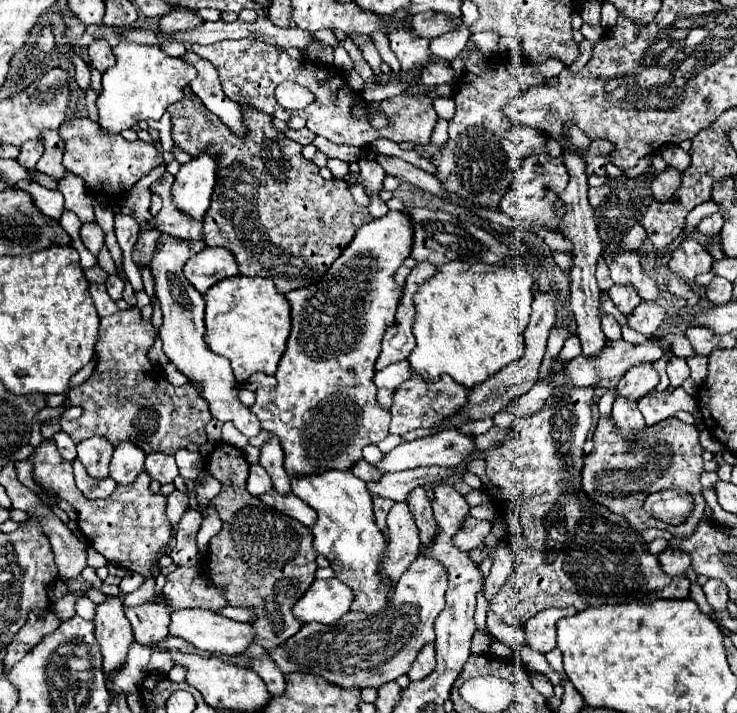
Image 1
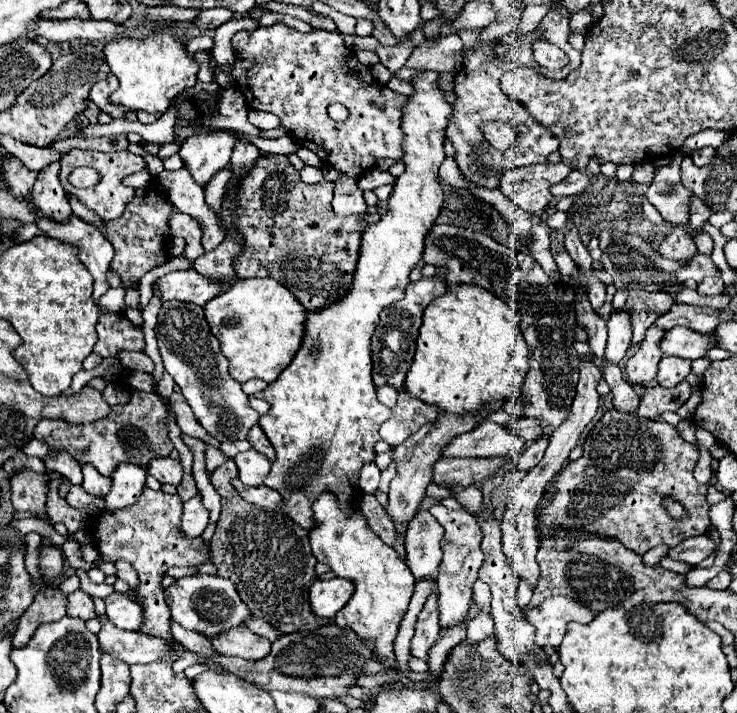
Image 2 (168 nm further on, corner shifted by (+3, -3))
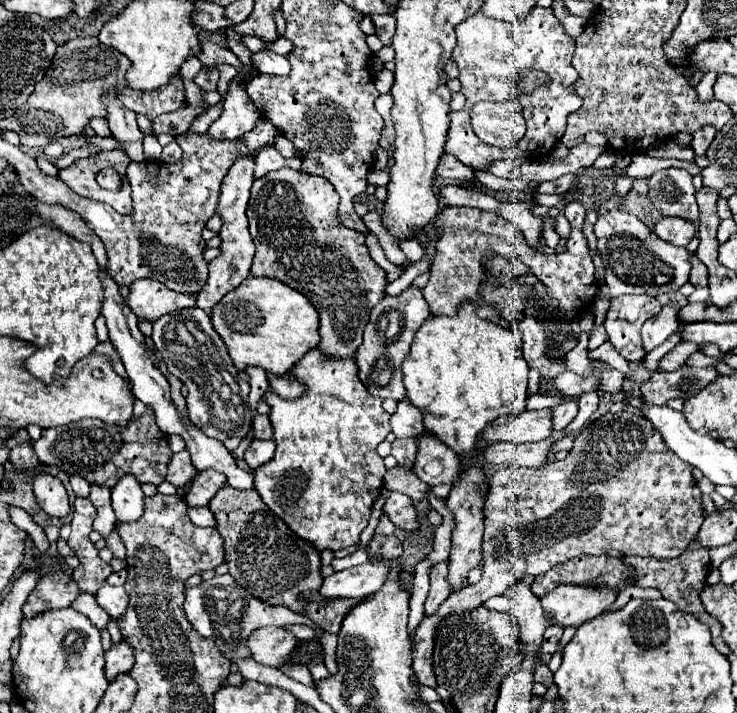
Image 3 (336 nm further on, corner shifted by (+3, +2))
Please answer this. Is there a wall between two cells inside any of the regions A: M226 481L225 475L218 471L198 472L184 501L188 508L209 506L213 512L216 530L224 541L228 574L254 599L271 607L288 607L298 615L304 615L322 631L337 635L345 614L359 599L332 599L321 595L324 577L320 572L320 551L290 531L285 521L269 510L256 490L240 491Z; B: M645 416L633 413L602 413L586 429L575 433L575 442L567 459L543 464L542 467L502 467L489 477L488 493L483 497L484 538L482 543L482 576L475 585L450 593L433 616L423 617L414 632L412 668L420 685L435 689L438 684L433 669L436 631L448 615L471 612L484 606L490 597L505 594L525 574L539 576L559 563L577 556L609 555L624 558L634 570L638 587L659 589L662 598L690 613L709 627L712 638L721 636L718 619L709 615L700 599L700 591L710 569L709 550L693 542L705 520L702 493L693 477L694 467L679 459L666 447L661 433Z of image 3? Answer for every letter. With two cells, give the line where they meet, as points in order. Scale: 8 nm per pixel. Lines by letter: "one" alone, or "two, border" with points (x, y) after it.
A: two, border (225, 481), (216, 491), (208, 505)
B: two, border (692, 540), (681, 554), (673, 558), (643, 556), (626, 556), (624, 558)

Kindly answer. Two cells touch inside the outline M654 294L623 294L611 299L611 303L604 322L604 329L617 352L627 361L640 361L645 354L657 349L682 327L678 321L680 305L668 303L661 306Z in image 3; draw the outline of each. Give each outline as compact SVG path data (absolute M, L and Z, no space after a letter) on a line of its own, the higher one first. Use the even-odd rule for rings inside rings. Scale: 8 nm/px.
M623 294L611 299L604 329L617 352L627 361L644 359L642 324L662 309L654 294Z
M674 302L665 304L657 315L647 319L642 324L640 333L646 353L664 344L664 341L667 341L671 335L675 334L678 328L682 327L678 321L680 308L680 305Z

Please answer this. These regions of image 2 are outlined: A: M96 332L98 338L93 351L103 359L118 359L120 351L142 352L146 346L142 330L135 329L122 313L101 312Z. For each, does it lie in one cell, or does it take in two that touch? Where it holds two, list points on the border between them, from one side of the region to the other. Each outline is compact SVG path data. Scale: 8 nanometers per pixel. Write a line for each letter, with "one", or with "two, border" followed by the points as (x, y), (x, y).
A: one

